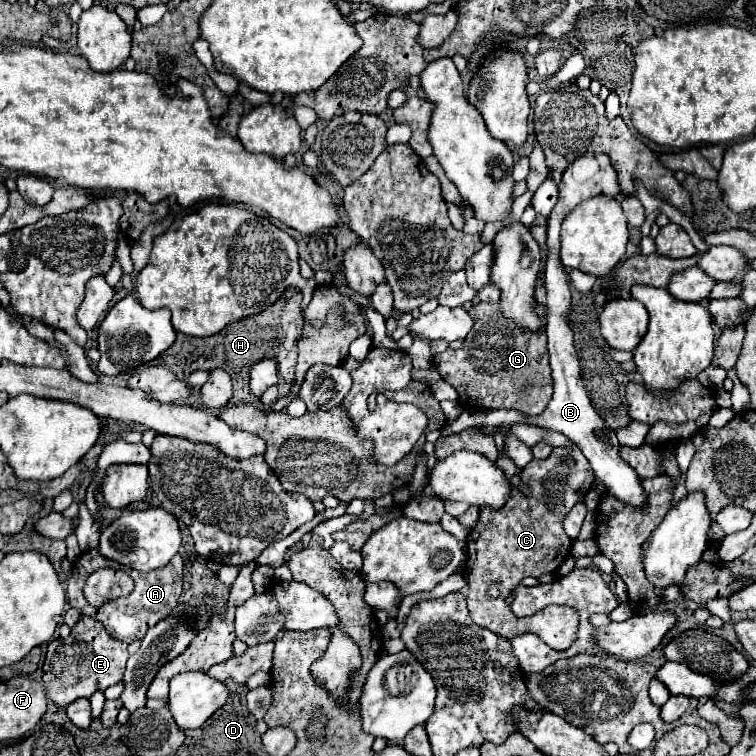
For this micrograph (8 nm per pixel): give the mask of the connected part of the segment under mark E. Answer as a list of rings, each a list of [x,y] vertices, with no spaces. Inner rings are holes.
[[[81,615],[67,639],[53,639],[47,645],[43,663],[43,685],[47,697],[55,705],[67,707],[79,697],[91,697],[95,691],[105,691],[107,687],[121,681],[127,657],[129,653],[123,641],[109,637],[107,629],[97,619]]]

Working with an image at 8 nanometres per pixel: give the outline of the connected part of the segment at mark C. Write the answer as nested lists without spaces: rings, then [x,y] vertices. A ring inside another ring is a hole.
[[[575,443],[569,447],[555,447],[549,459],[529,461],[521,471],[521,481],[527,485],[529,495],[525,495],[519,487],[511,487],[513,493],[509,501],[501,509],[481,507],[477,525],[467,535],[467,607],[471,619],[505,639],[513,639],[519,633],[533,631],[553,649],[567,649],[577,638],[579,616],[567,606],[549,605],[535,615],[515,617],[505,601],[487,601],[485,589],[489,583],[501,583],[501,597],[505,599],[525,577],[541,577],[545,573],[553,573],[569,555],[573,541],[563,531],[565,513],[577,503],[581,503],[587,491],[593,487],[595,477],[587,457],[577,449]]]

